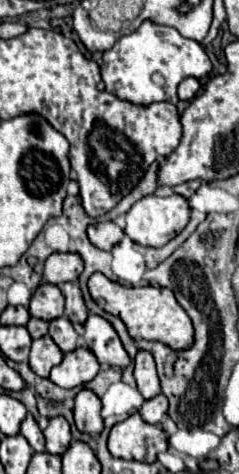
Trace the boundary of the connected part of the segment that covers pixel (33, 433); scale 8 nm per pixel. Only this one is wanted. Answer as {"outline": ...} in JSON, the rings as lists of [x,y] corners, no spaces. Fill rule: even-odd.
{"outline":[[[31,414],[27,416],[27,420],[23,420],[23,424],[21,424],[21,434],[27,438],[27,442],[31,444],[31,448],[33,448],[35,452],[45,452],[43,432],[41,432],[41,428],[37,426],[37,422],[33,420]]]}

